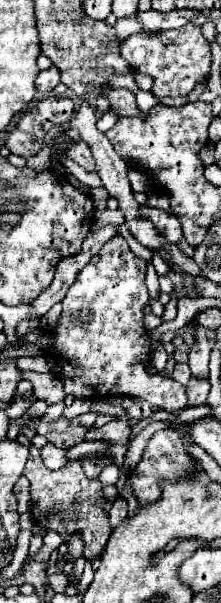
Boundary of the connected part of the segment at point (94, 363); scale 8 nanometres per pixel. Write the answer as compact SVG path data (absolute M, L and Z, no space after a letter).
M121 236L111 238L101 248L101 252L95 258L91 258L91 262L79 272L79 278L63 298L63 324L57 324L53 330L43 330L43 334L37 338L35 346L41 350L41 356L45 356L51 362L57 362L65 394L73 394L77 400L141 396L153 408L161 408L167 412L187 408L185 388L179 382L157 378L147 372L151 338L143 326L143 306L149 300L145 288L145 266L147 262L135 256Z

